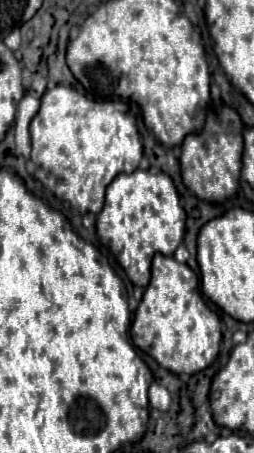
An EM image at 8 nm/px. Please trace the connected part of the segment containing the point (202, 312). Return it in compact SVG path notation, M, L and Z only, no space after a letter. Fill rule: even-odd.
M156 254L152 260L152 280L131 322L134 346L150 354L162 368L174 374L196 374L206 370L220 352L220 318L204 302L198 276L172 256Z

